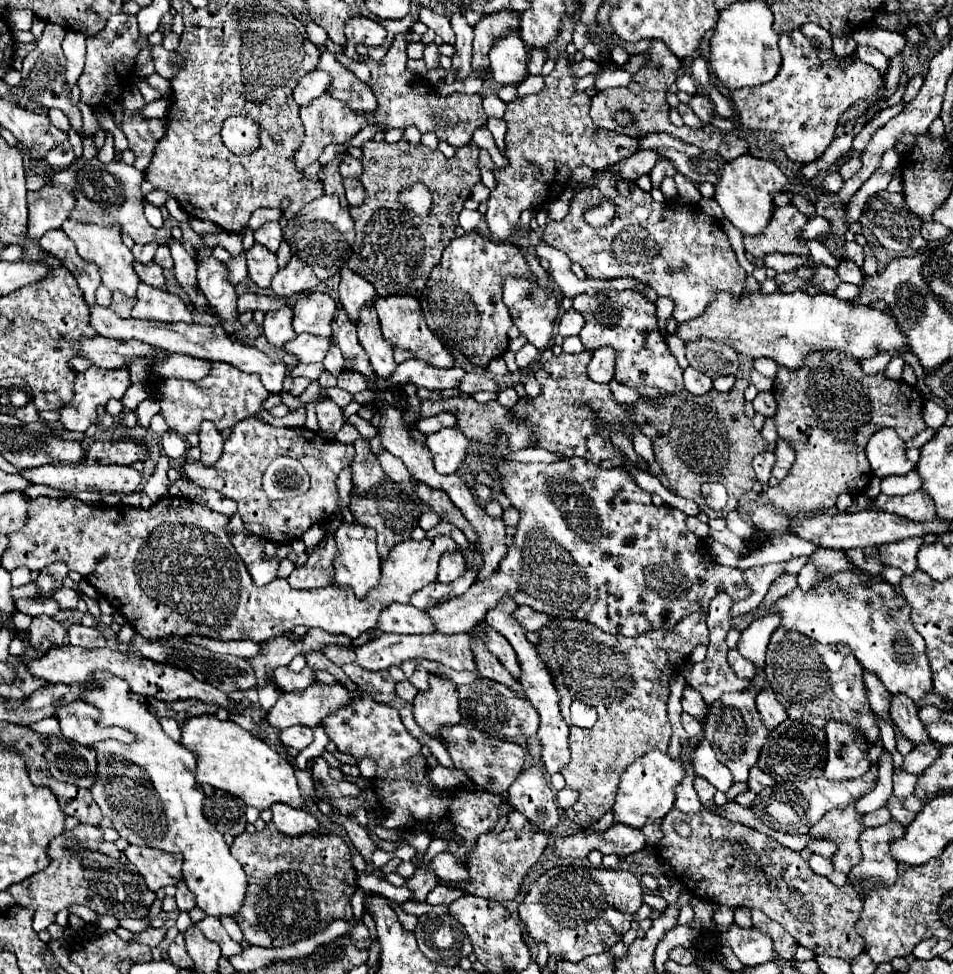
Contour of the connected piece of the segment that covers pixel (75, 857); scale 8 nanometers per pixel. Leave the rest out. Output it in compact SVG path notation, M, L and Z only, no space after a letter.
M77 825L71 831L63 831L51 839L47 847L49 867L27 877L21 883L9 887L17 905L31 907L35 911L33 929L43 931L55 923L55 915L71 905L85 905L101 915L113 915L115 919L131 917L143 919L149 915L149 907L155 901L155 893L147 889L143 877L113 843L103 839L101 827Z

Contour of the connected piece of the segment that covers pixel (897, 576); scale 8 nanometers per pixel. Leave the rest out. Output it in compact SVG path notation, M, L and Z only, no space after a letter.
M884 565L881 576L884 577L890 584L895 586L894 588L898 595L904 597L902 591L900 590L900 580L904 576L904 573L900 569Z

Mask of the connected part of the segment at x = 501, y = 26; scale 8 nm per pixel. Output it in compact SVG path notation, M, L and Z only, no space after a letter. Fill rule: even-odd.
M499 11L493 15L485 15L477 25L475 25L475 39L473 39L473 59L471 67L473 73L481 79L487 79L487 69L489 69L489 49L495 39L507 35L507 33L517 33L519 31L519 15L511 11Z

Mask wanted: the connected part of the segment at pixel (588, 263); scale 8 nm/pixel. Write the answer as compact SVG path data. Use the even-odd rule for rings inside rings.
M595 173L597 185L581 189L577 187L571 211L563 221L549 221L545 225L543 241L563 251L573 263L579 263L587 277L617 279L631 277L649 285L657 295L673 299L673 317L677 323L685 323L703 315L707 303L719 291L731 291L735 297L745 293L747 273L739 265L735 251L717 219L713 219L699 207L685 203L657 203L651 193L633 185L629 197L621 197L611 189L607 173ZM603 199L615 203L615 217L603 225L593 227L583 219L583 213L597 207Z

